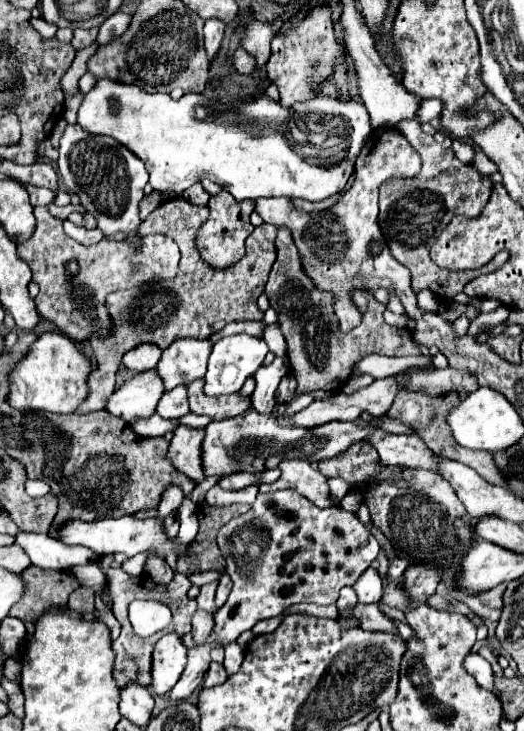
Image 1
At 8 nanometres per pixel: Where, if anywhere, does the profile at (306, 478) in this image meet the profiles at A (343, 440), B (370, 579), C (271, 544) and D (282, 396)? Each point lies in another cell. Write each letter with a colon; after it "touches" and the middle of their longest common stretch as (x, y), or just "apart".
A: touches (298, 458)
B: apart
C: touches (299, 494)
D: apart

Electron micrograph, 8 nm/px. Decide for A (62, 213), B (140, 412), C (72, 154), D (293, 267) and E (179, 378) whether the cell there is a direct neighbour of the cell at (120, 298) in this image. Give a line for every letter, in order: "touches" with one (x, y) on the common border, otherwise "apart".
A: apart
B: touches (108, 399)
C: touches (137, 229)
D: touches (274, 260)
E: touches (186, 336)

